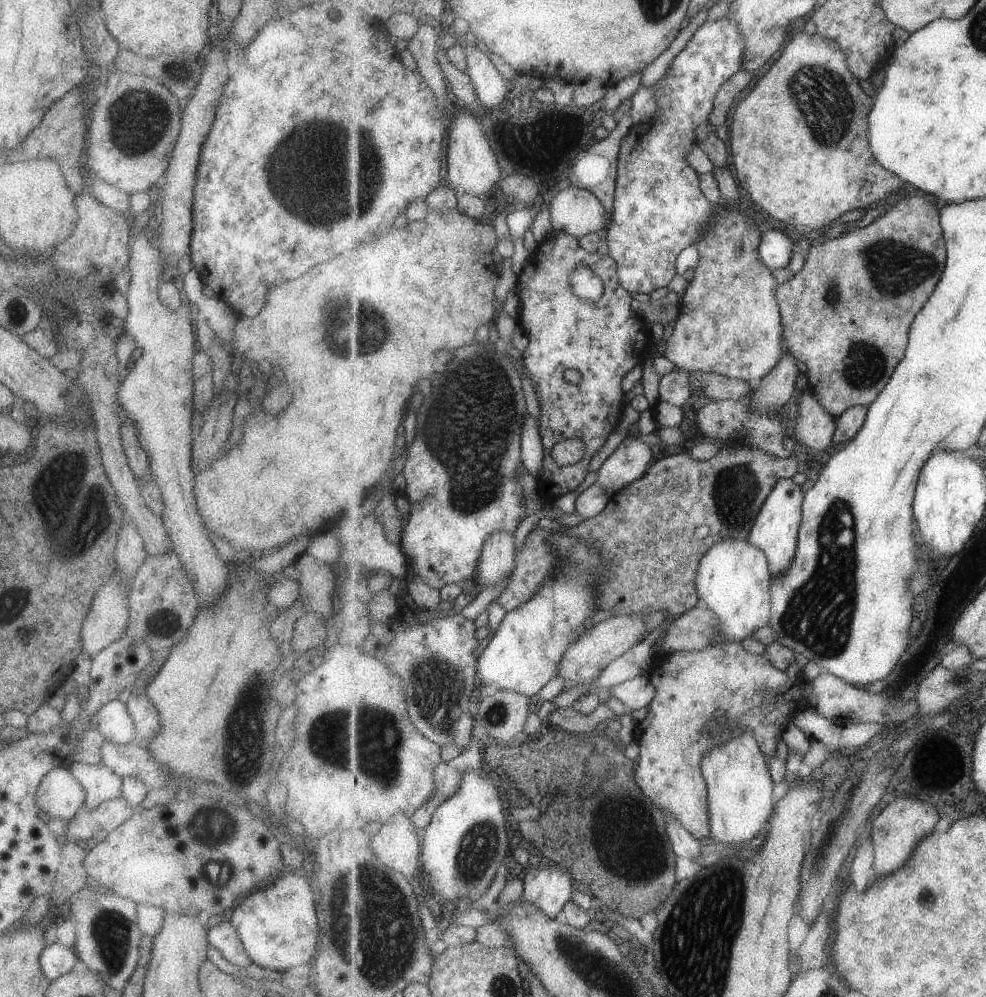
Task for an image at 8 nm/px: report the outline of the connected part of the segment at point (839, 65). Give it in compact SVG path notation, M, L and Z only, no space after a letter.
M799 32L792 37L783 55L736 108L733 123L730 127L730 137L732 138L731 150L733 151L733 162L740 184L747 191L748 196L752 198L753 202L761 206L761 210L768 217L795 226L804 224L813 230L825 230L830 224L834 224L834 222L844 216L846 212L858 210L858 208L867 209L870 208L872 204L876 206L880 200L885 200L892 196L892 193L902 191L906 181L899 174L890 172L890 169L882 166L882 163L873 151L870 114L874 112L874 105L874 98L862 88L862 82L860 82L860 79L853 73L853 69L850 68L848 54L842 50L842 46L840 46L836 40L826 38L826 36L822 36L819 32L815 34Z

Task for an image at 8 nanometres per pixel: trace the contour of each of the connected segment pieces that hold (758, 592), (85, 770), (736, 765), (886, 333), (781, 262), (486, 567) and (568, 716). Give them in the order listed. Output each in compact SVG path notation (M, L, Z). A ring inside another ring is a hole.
M750 540L717 543L701 562L698 591L701 604L718 614L722 636L742 642L760 628L770 625L773 612L773 573L769 557Z
M71 762L69 771L86 791L84 808L96 810L102 802L122 797L123 777L106 764Z
M746 726L746 734L714 748L702 762L708 780L712 838L724 844L748 844L770 824L777 804L774 804L774 778L758 738Z
M908 196L901 200L896 206L888 210L872 224L864 228L852 228L842 236L829 239L824 244L812 246L811 252L804 268L789 281L778 286L778 302L781 304L784 324L786 325L786 348L792 352L798 360L805 362L809 367L809 386L814 388L814 394L820 398L824 408L840 419L842 414L849 408L858 405L870 407L877 402L879 395L885 390L893 379L894 372L902 359L906 358L907 348L911 340L914 320L918 318L930 298L937 290L936 286L941 283L945 275L949 260L949 248L947 246L947 235L942 224L942 211L936 203L930 202L924 196Z
M781 228L765 231L764 240L760 246L760 256L770 268L786 268L792 260L793 252L796 251L797 246L790 240L790 237L788 238L784 234Z
M496 532L490 534L486 540L483 552L479 576L485 586L496 586L504 584L512 576L517 565L516 543L514 532Z
M603 704L590 716L578 712L574 707L557 706L544 724L556 725L573 733L587 733L599 729L600 724L608 719L619 720L619 718L614 714L612 708Z

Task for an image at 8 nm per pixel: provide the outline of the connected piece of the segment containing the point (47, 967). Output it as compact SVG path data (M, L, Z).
M62 942L48 945L40 955L40 966L46 978L50 981L72 971L72 966L78 962L78 954L74 946L68 947Z

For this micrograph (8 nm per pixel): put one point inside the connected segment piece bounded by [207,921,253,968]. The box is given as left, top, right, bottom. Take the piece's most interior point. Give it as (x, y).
(223, 936)

